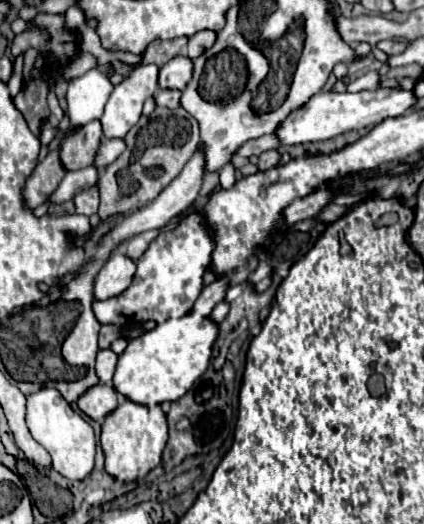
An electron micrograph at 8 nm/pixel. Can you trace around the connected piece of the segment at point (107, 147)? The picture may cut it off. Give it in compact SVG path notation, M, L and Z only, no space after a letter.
M101 139L101 145L97 149L95 165L97 167L107 167L111 165L123 151L125 151L125 141L123 139Z

